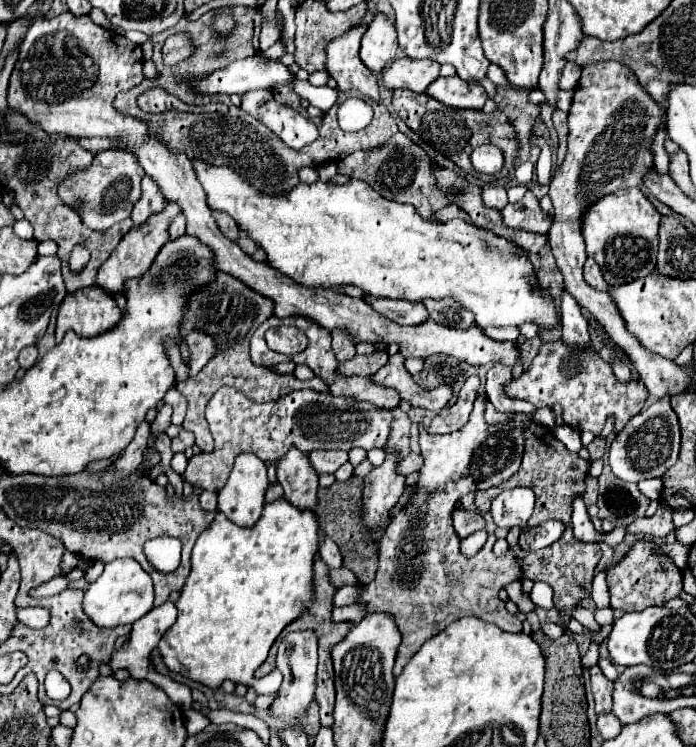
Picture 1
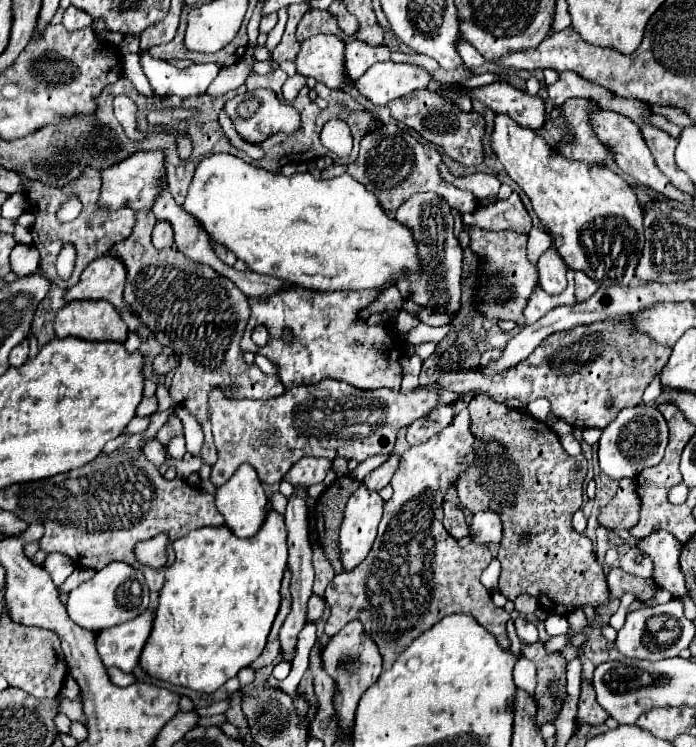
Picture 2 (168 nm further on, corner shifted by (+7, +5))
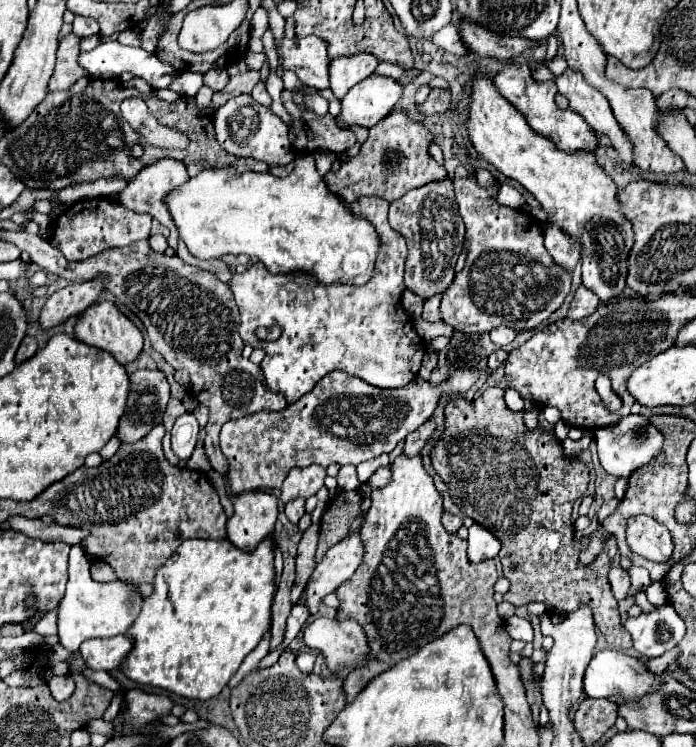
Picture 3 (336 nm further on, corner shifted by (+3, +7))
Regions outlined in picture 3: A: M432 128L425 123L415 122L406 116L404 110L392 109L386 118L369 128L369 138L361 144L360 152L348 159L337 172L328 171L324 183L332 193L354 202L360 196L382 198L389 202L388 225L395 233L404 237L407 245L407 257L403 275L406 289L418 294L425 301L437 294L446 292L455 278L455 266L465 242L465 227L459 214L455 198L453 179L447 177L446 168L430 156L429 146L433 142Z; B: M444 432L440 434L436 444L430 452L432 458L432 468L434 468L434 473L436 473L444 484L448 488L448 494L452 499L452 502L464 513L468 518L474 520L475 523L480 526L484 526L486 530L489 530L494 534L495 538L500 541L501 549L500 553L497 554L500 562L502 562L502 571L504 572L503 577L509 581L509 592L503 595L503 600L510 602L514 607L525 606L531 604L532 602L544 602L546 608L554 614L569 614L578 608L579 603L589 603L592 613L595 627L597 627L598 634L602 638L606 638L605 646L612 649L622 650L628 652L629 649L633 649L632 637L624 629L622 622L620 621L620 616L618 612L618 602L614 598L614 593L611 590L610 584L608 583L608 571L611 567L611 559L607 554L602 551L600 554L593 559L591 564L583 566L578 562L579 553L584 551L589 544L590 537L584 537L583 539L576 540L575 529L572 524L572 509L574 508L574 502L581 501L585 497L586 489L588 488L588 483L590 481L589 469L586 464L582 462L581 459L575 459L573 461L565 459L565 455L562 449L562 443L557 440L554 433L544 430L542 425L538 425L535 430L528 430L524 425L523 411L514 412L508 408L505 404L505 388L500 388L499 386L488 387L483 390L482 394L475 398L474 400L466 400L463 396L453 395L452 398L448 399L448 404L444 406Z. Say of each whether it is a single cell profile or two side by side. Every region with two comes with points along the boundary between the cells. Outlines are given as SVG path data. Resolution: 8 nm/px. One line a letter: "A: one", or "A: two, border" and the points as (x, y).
A: two, border (447, 177), (413, 187), (394, 201), (389, 202)
B: one

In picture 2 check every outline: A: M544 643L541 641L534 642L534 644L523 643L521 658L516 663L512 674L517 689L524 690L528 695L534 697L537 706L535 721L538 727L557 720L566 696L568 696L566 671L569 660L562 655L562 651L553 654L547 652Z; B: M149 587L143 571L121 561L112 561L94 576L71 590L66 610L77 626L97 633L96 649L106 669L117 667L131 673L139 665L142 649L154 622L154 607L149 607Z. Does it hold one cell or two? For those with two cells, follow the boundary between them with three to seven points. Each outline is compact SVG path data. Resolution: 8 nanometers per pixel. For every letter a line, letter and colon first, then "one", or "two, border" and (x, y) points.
A: two, border (522, 655), (535, 665), (536, 685), (533, 696)
B: two, border (148, 607), (132, 619), (107, 627), (97, 633)

